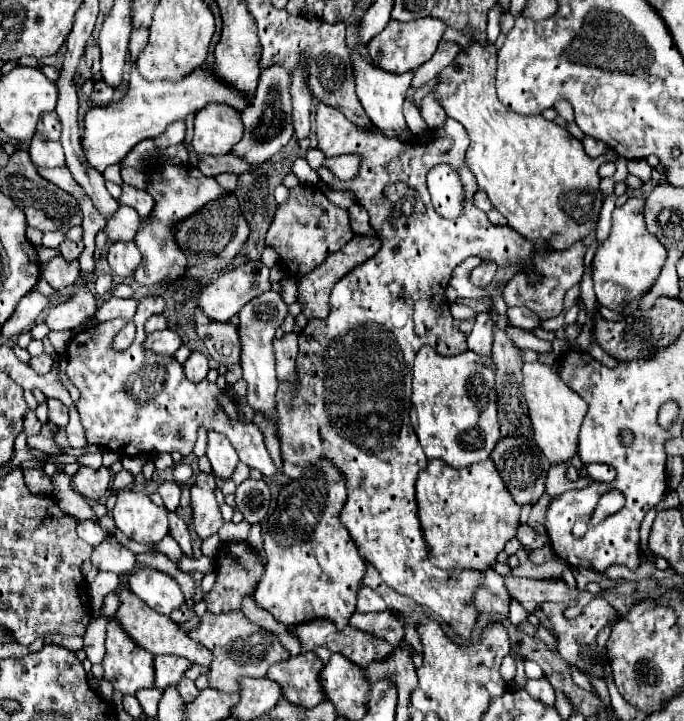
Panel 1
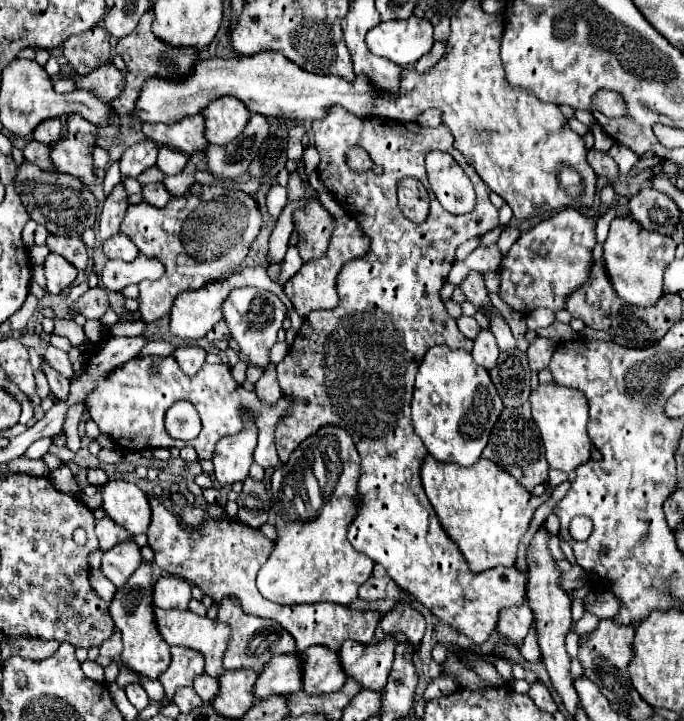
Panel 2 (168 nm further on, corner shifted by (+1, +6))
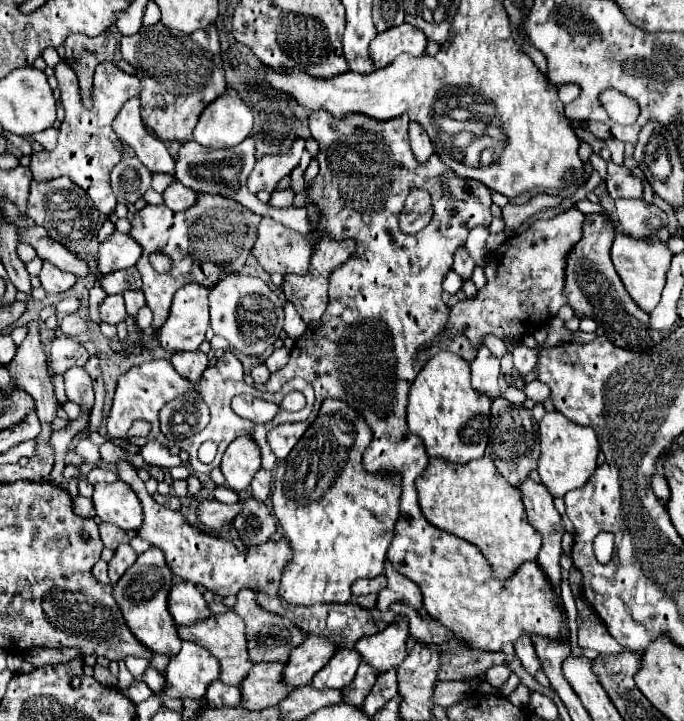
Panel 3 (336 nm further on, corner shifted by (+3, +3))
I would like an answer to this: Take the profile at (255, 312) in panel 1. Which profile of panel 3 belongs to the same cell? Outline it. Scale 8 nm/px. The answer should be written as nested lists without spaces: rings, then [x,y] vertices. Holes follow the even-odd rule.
[[[226,275],[210,287],[210,321],[216,335],[224,337],[230,347],[244,355],[260,355],[280,337],[284,323],[284,303],[280,297],[260,279],[250,275]]]

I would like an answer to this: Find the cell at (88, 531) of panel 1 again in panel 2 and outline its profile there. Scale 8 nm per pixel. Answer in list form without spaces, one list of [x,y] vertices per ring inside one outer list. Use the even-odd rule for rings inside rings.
[[[106,516],[106,518],[102,518],[102,520],[96,522],[96,536],[98,536],[100,548],[102,548],[102,550],[110,550],[114,544],[128,540],[130,534],[128,534],[122,526],[118,526],[116,522],[112,522],[112,520]]]

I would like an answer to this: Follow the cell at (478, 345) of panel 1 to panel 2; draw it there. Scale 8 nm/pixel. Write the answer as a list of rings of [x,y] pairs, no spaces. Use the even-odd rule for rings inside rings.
[[[482,328],[478,332],[478,336],[474,338],[474,350],[472,350],[472,356],[474,356],[474,362],[484,366],[484,368],[492,368],[496,364],[496,358],[498,358],[498,344],[496,344],[496,338],[492,334],[492,330],[486,330]]]

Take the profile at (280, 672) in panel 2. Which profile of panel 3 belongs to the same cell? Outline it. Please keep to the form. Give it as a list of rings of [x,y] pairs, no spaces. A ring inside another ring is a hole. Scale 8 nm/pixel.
[[[308,635],[306,641],[292,651],[284,669],[284,681],[290,687],[308,685],[314,673],[318,673],[338,649],[340,647],[334,645],[334,641],[330,639]]]

